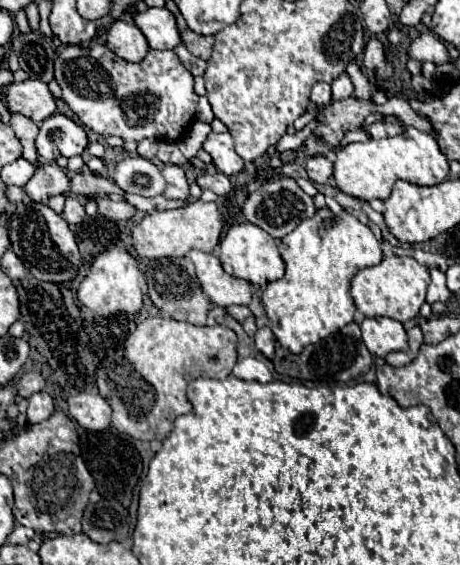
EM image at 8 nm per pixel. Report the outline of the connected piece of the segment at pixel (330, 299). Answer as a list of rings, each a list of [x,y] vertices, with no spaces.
[[[321,208],[315,212],[313,218],[303,220],[291,234],[279,240],[279,252],[285,262],[285,276],[281,280],[275,280],[267,286],[263,292],[263,306],[267,310],[267,316],[271,320],[271,330],[277,338],[277,342],[291,350],[293,354],[301,354],[307,344],[315,344],[317,340],[327,338],[329,334],[341,330],[345,324],[353,322],[355,304],[349,294],[349,282],[351,278],[369,266],[375,266],[381,262],[381,244],[371,232],[367,224],[363,224],[357,216],[353,216],[347,210],[331,212],[329,208]]]

